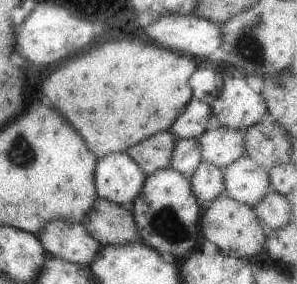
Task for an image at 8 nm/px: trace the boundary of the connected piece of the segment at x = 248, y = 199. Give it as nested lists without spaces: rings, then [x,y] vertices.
[[[247,156],[225,169],[225,195],[254,207],[270,190],[269,170]]]

